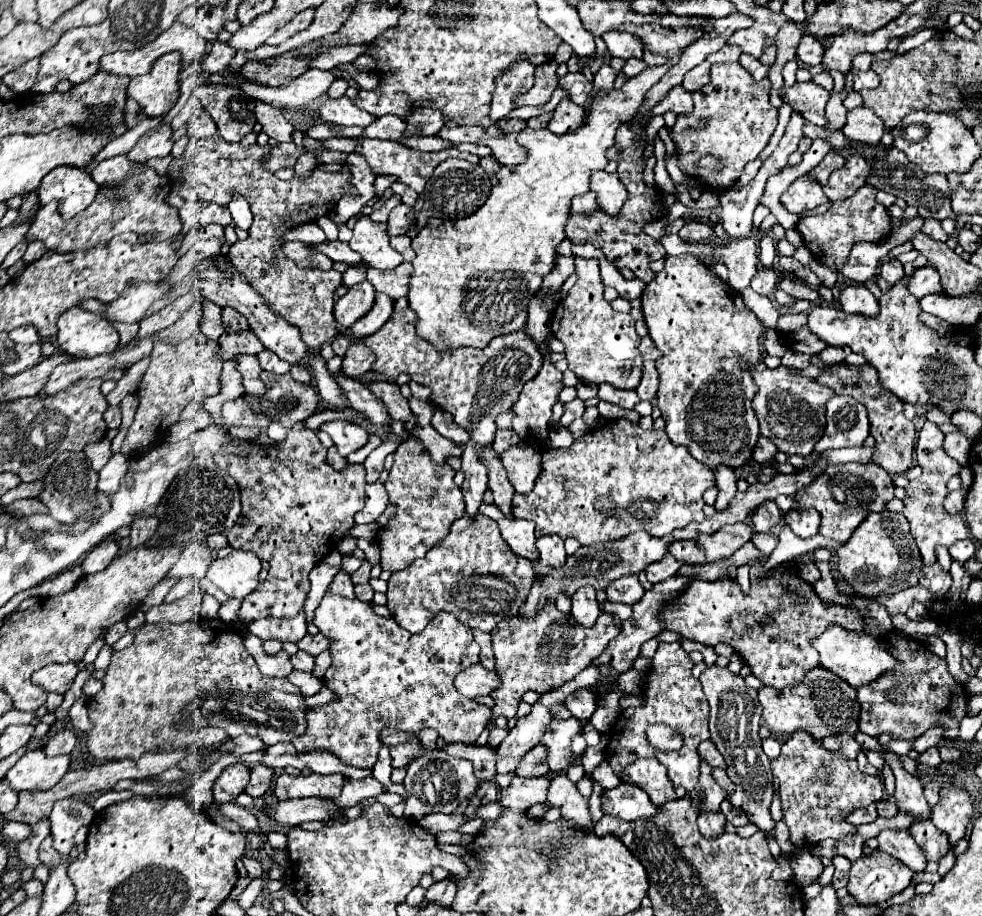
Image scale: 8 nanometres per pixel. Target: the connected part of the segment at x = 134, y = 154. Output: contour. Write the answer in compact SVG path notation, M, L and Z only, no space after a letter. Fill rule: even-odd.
M160 125L140 137L134 149L128 153L128 159L134 163L146 163L152 157L166 157L172 149L172 129L170 125Z

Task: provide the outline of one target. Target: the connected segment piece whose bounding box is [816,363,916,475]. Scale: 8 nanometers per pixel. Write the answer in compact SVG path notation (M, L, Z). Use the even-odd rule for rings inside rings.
M846 363L830 365L830 367L822 369L822 373L818 375L816 381L820 385L830 387L836 395L850 395L856 401L864 403L864 407L868 409L870 429L876 439L876 447L874 447L874 463L876 465L886 469L890 475L900 475L912 467L914 443L916 443L914 423L904 417L904 413L902 413L904 403L900 403L900 399L896 399L892 393L884 391L884 387L878 383L878 373L874 367L870 367L870 365L854 367L854 365L846 365Z

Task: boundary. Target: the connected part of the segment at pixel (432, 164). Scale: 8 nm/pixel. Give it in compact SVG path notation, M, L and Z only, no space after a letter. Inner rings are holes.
M360 139L356 143L356 153L360 153L362 157L366 157L368 165L378 171L380 175L396 175L400 179L400 183L408 185L410 189L414 189L416 193L422 193L428 179L432 177L434 169L438 163L442 163L444 159L448 157L458 157L458 159L466 159L470 163L478 163L478 157L472 155L472 153L460 153L456 149L446 149L446 151L440 151L440 153L420 153L420 151L412 151L408 147L404 147L402 143L396 143L396 141L382 141L382 139Z

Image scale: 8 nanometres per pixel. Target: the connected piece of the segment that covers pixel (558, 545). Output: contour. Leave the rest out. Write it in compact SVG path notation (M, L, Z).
M546 535L540 537L536 541L536 551L538 551L538 559L534 559L534 573L536 579L548 575L548 569L560 569L564 567L568 555L564 551L564 539L560 539L558 535Z

